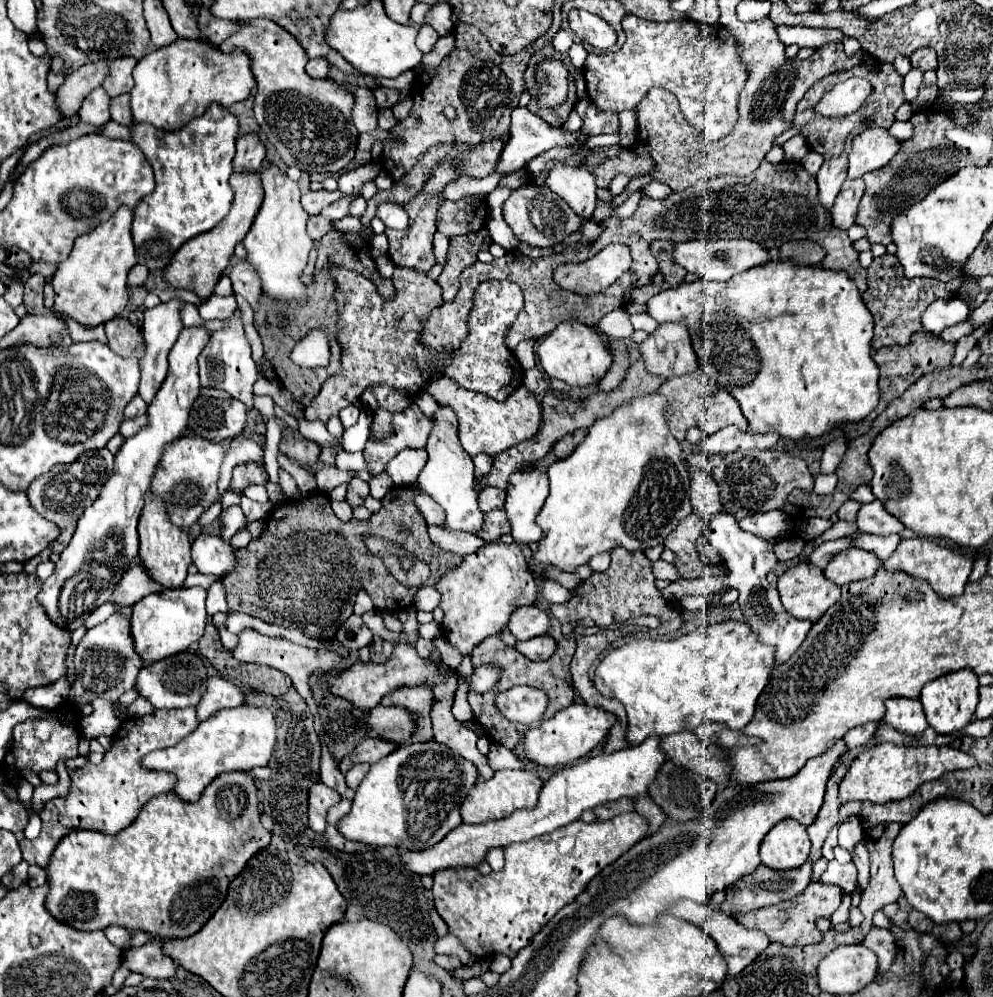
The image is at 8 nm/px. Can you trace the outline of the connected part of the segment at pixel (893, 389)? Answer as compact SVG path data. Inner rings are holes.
M918 333L914 335L914 339L906 345L906 347L882 347L874 353L874 361L880 369L880 403L878 407L866 417L862 419L860 423L850 423L850 425L844 425L844 433L854 439L858 435L862 435L864 431L870 429L870 423L874 421L876 415L882 413L882 409L886 409L890 405L890 401L898 399L898 395L902 395L902 391L906 391L906 387L910 387L910 383L916 383L916 379L920 379L922 375L930 373L930 371L936 371L936 369L942 369L942 367L948 367L950 361L954 357L954 343L946 343L942 339L936 339L932 335L926 335L926 333Z

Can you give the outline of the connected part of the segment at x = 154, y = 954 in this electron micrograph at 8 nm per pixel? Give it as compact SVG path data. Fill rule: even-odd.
M150 941L144 947L132 947L124 951L124 965L132 973L156 979L172 979L176 975L176 963L162 953L158 941Z

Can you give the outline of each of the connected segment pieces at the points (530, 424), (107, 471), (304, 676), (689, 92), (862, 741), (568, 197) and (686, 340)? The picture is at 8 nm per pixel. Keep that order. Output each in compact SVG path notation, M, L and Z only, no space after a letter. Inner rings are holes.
M448 377L432 379L428 383L428 387L424 387L424 391L434 395L434 399L438 399L438 403L454 409L454 413L458 415L458 421L460 421L458 431L460 431L462 447L472 457L476 457L478 453L488 453L488 455L496 457L498 453L502 453L502 451L506 451L506 449L510 449L510 447L514 447L526 439L532 439L540 429L540 421L542 421L540 405L536 401L536 395L530 393L526 389L526 385L518 387L502 403L484 395L484 393L462 389Z
M104 447L102 451L86 451L86 455L80 455L74 463L54 465L46 475L42 475L42 479L34 479L34 483L30 483L30 487L26 491L30 497L30 505L44 519L48 519L60 527L60 535L52 543L54 553L60 553L70 543L78 517L100 495L104 481L112 475L112 465L114 465L114 455Z
M244 629L244 631L240 633L238 647L232 651L232 655L234 655L238 661L242 661L242 663L270 665L270 667L282 671L284 675L288 675L288 677L292 679L292 685L296 687L296 691L308 701L310 711L312 711L312 715L314 715L316 727L322 725L322 721L318 719L318 707L314 705L314 699L312 699L312 693L310 693L310 683L316 681L316 679L320 677L320 673L330 671L336 663L340 663L342 657L338 657L338 655L336 655L334 651L330 651L330 649L308 649L308 647L290 643L288 639L278 639L278 637L260 635L260 633L254 631L254 629Z
M626 15L622 19L622 27L626 31L626 43L616 53L590 53L584 63L584 77L586 77L586 89L590 101L602 109L602 111L624 111L634 109L640 99L648 93L650 87L664 87L672 91L678 97L680 111L684 113L686 121L696 127L708 143L718 141L734 129L734 123L738 119L738 95L742 87L746 85L746 67L742 67L742 61L738 59L736 39L726 31L722 25L706 25L694 19L682 19L682 21L666 21L666 23L654 23L640 19L636 15ZM640 39L646 39L646 43L640 43Z
M870 721L870 723L864 723L864 725L860 725L860 727L850 729L850 731L844 735L844 741L846 741L848 749L856 749L856 747L860 747L860 745L866 745L866 743L874 737L876 729L878 729L878 721Z
M590 155L586 159L584 169L558 165L550 173L552 181L546 181L546 185L554 193L558 193L578 217L582 217L584 225L580 229L580 235L582 235L582 241L588 241L588 243L594 243L596 237L602 233L600 225L592 221L592 213L596 207L596 177L592 173L592 165L598 165L598 163L600 163L600 155Z
M680 323L660 325L640 343L640 355L646 363L646 371L662 379L690 375L698 369L688 329Z

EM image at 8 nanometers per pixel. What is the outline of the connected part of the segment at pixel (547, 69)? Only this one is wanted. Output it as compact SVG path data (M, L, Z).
M544 61L542 71L548 76L548 87L544 85L544 89L540 91L540 103L542 101L554 101L552 105L542 103L542 107L562 105L568 92L568 69L558 61Z

